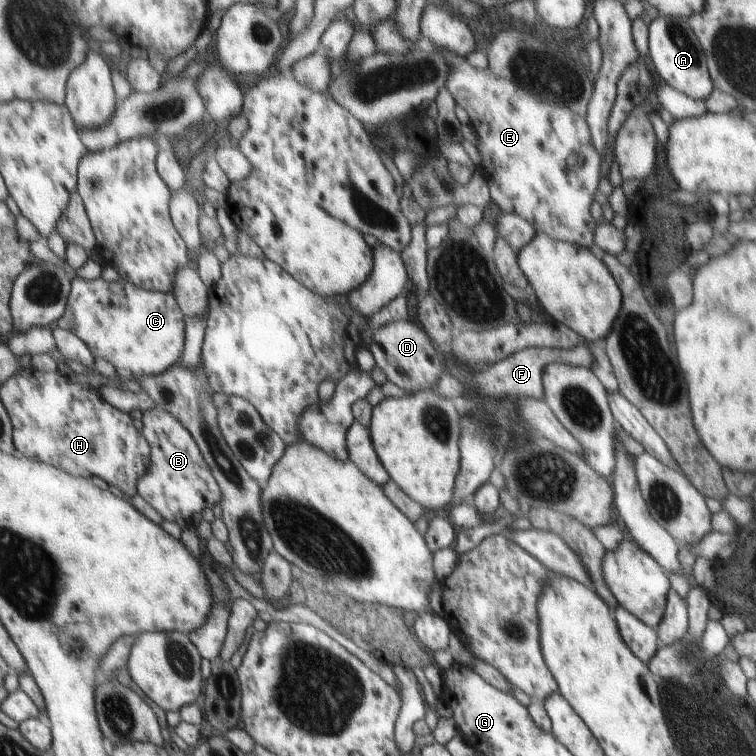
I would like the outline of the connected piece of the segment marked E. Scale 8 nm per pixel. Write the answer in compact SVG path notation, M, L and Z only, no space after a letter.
M439 48L439 52L449 64L449 77L447 78L446 88L452 94L453 99L457 104L461 104L466 108L470 115L471 122L477 132L482 134L482 138L478 138L477 148L480 150L482 160L480 166L484 166L482 175L487 180L492 192L492 197L495 199L495 203L500 208L502 214L514 214L523 217L526 221L529 221L537 233L544 233L553 237L557 241L566 241L570 244L575 244L584 248L590 248L594 246L594 230L596 230L596 222L590 214L590 204L594 202L594 194L598 190L598 182L600 182L600 156L598 152L594 150L592 146L592 138L590 138L590 130L588 130L588 124L586 124L586 118L584 116L578 116L574 114L570 108L566 110L566 106L558 106L558 104L548 104L548 102L542 102L538 98L534 97L528 92L524 92L514 82L495 77L488 69L476 70L467 61L466 58L460 55L451 53L450 51L444 51Z

